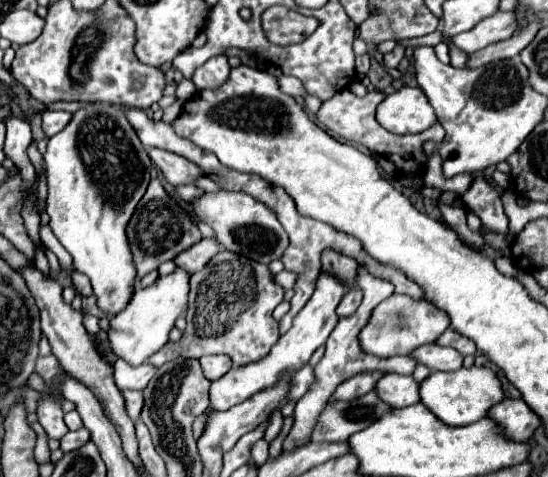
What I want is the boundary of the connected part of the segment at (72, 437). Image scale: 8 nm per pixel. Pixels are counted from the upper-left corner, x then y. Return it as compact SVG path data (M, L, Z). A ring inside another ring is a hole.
M79 428L79 430L75 430L75 432L67 432L61 440L59 440L59 448L63 450L63 452L71 452L71 450L75 450L75 448L81 448L85 442L89 440L89 432L87 432L87 428Z

